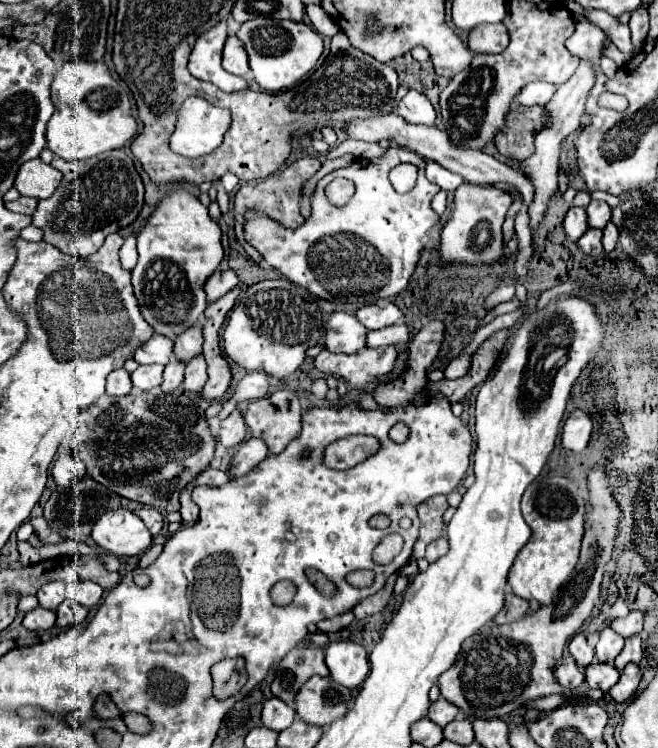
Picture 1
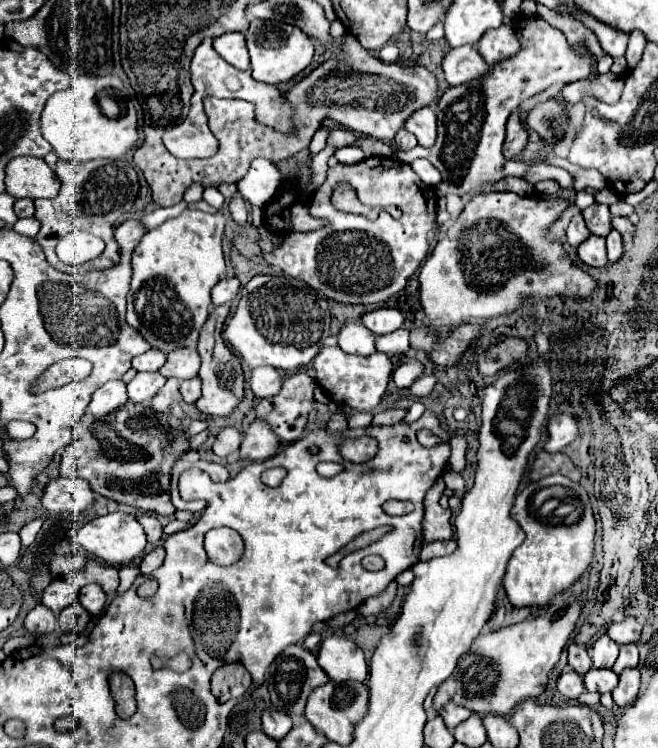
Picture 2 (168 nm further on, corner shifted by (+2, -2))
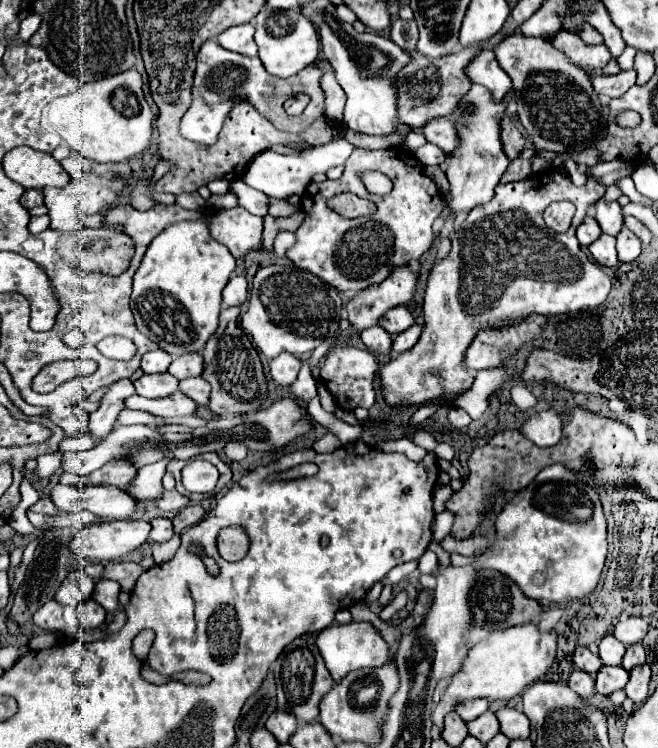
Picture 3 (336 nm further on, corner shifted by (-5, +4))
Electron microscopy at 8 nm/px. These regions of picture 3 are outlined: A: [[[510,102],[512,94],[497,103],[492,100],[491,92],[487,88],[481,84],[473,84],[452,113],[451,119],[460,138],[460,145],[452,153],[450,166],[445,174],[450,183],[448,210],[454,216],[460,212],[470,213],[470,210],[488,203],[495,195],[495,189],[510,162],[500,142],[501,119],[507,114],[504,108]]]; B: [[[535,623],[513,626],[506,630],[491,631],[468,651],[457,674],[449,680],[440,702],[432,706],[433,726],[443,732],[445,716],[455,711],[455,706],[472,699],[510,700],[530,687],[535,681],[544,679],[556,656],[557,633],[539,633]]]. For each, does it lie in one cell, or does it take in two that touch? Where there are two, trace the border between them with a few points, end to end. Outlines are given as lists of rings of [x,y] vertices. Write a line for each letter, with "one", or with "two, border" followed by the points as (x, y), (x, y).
A: one
B: one

